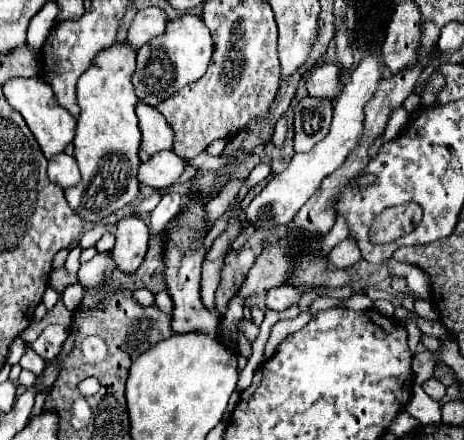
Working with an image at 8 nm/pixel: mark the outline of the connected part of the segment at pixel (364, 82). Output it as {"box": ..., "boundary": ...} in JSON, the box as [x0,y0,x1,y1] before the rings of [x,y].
{"box":[260,52,384,214],"boundary":[[[380,52],[374,56],[368,56],[364,62],[358,64],[358,68],[344,80],[342,94],[334,102],[334,118],[330,124],[330,130],[324,140],[316,142],[310,152],[296,152],[288,164],[288,168],[280,174],[276,174],[262,190],[260,198],[264,200],[264,214],[294,214],[306,200],[314,194],[314,188],[318,188],[318,182],[322,182],[324,176],[334,172],[346,156],[354,150],[354,144],[358,144],[358,136],[362,134],[362,108],[366,100],[374,94],[374,88],[378,86],[378,80],[382,78],[380,66],[384,64]]]}

